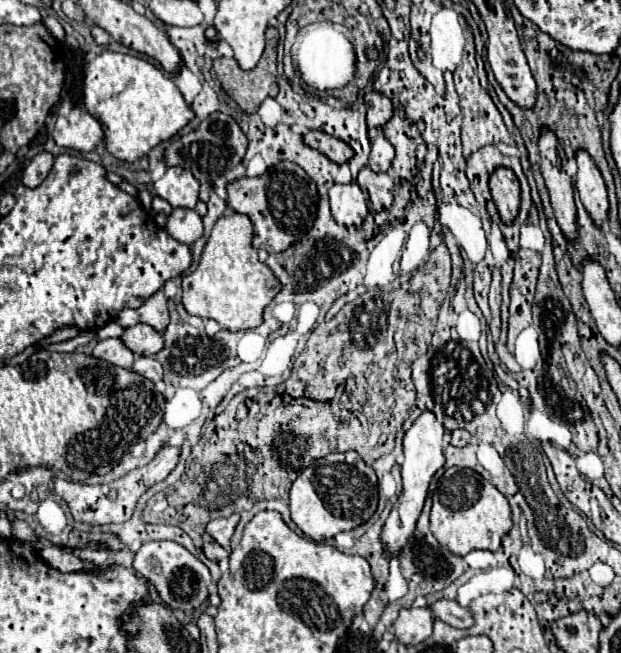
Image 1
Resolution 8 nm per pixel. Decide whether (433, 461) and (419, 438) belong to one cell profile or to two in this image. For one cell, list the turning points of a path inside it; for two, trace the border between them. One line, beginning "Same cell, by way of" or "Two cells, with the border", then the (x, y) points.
Same cell, by way of (422, 449)

